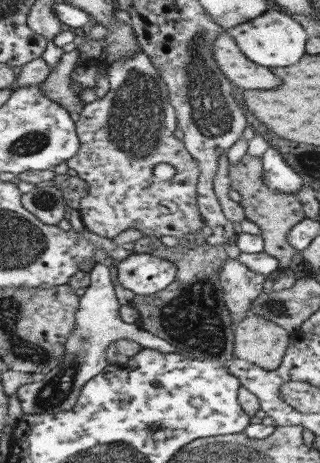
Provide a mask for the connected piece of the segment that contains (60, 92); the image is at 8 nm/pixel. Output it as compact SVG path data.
M74 51L70 54L70 58L63 56L58 67L51 70L48 79L44 79L40 85L40 89L42 89L45 97L57 101L75 117L79 117L86 105L86 103L80 100L78 96L79 91L73 88L72 72L75 65L70 63L70 59L77 62L79 59L77 54L79 53Z

